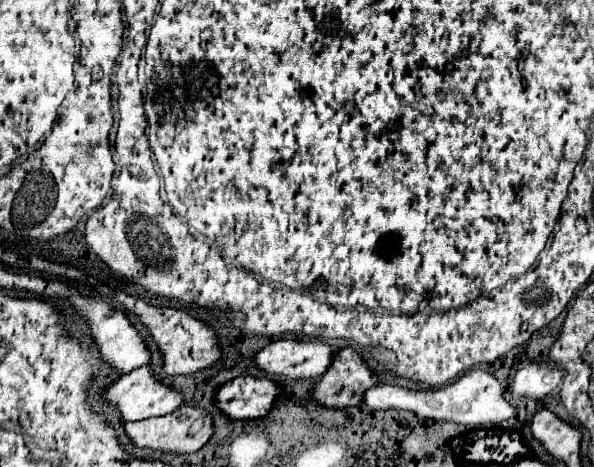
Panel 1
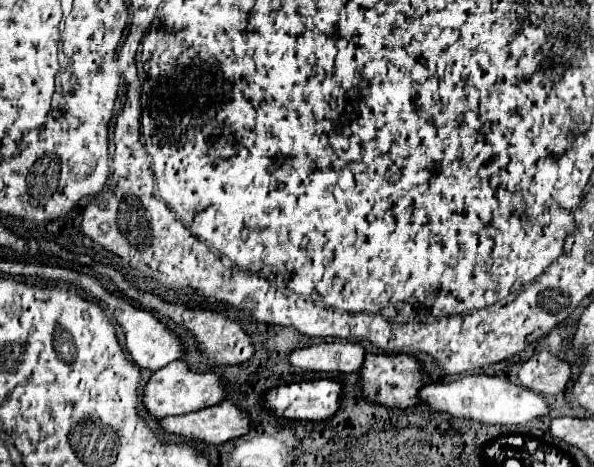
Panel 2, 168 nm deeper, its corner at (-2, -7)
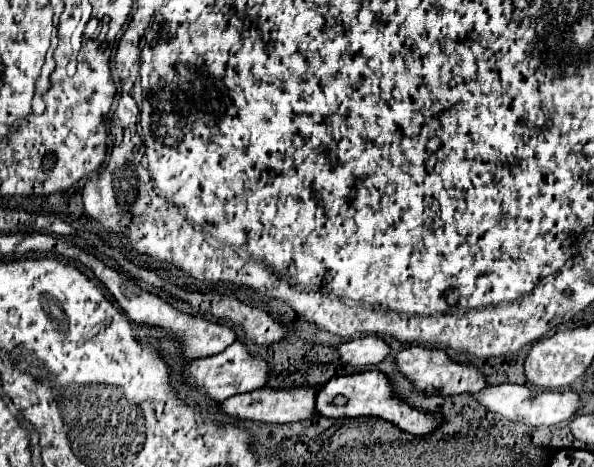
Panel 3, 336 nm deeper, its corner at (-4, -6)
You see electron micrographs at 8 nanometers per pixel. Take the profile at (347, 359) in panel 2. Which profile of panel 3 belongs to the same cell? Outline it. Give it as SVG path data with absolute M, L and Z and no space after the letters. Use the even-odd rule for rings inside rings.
M365 336L365 338L343 342L335 350L341 362L349 366L357 366L357 368L379 364L389 354L389 346L381 338L375 338L375 336Z

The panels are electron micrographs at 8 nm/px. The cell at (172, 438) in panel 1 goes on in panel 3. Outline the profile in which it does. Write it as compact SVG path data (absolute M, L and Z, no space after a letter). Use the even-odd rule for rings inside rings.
M259 388L253 392L231 396L229 400L221 402L219 408L223 414L237 420L253 420L253 422L269 422L269 424L287 424L287 422L297 422L297 420L307 420L317 416L315 388L291 388L291 390Z

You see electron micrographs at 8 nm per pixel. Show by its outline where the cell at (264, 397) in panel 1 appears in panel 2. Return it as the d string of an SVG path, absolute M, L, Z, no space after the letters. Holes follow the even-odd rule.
M337 379L301 381L271 389L265 395L267 407L273 407L277 417L327 421L339 411L343 383Z

